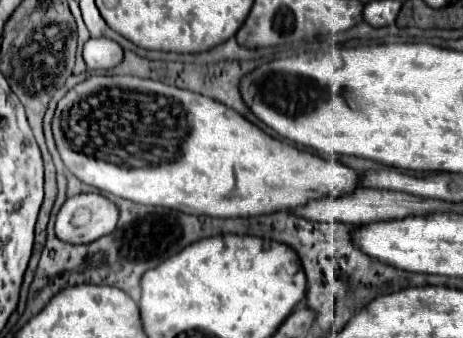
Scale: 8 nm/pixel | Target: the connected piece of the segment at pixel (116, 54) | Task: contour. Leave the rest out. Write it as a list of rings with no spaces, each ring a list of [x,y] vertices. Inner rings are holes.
[[[91,38],[83,48],[83,58],[91,70],[109,70],[123,62],[123,48],[109,38]]]

